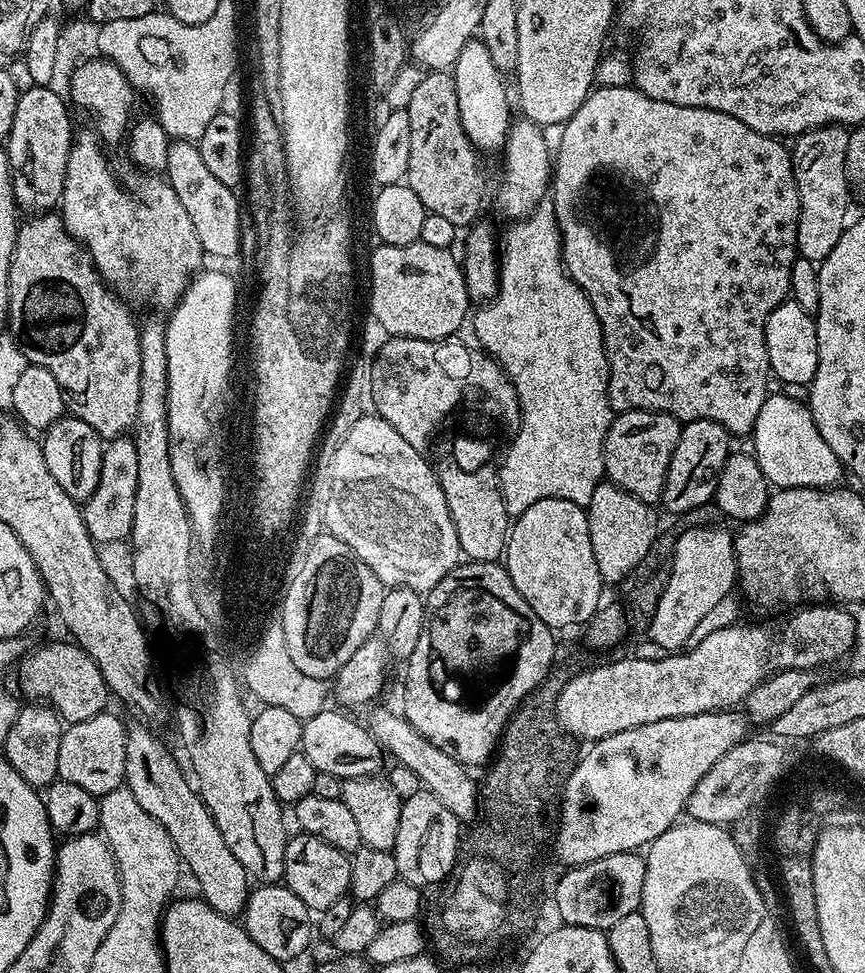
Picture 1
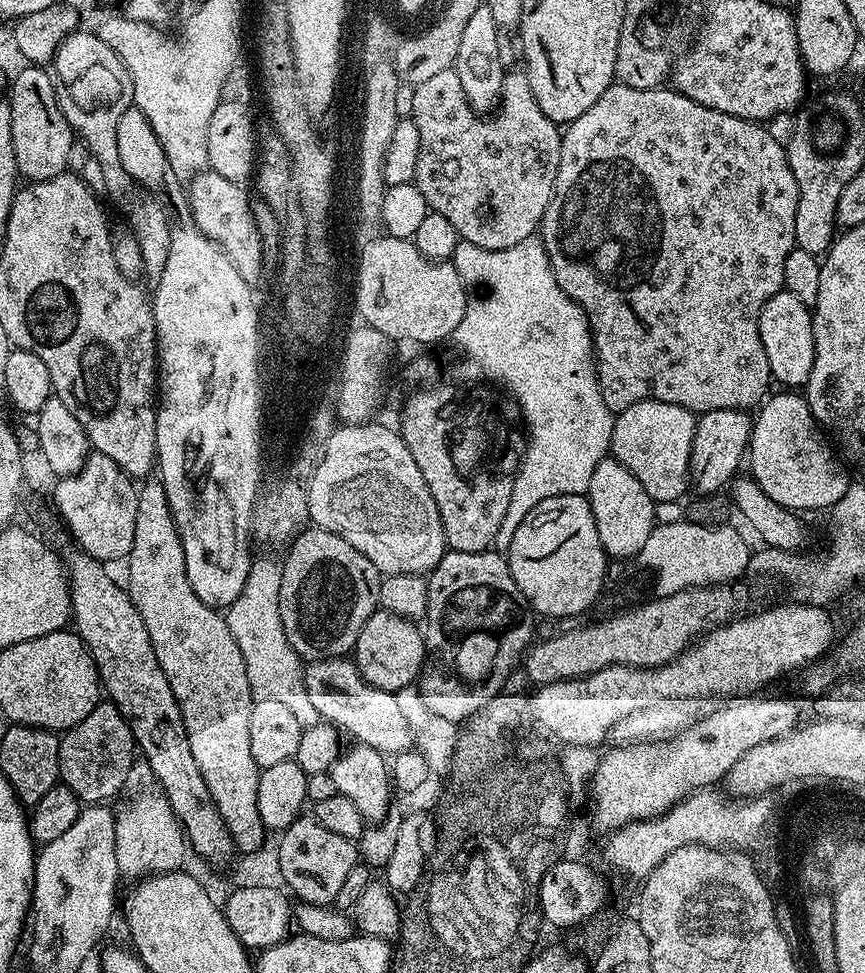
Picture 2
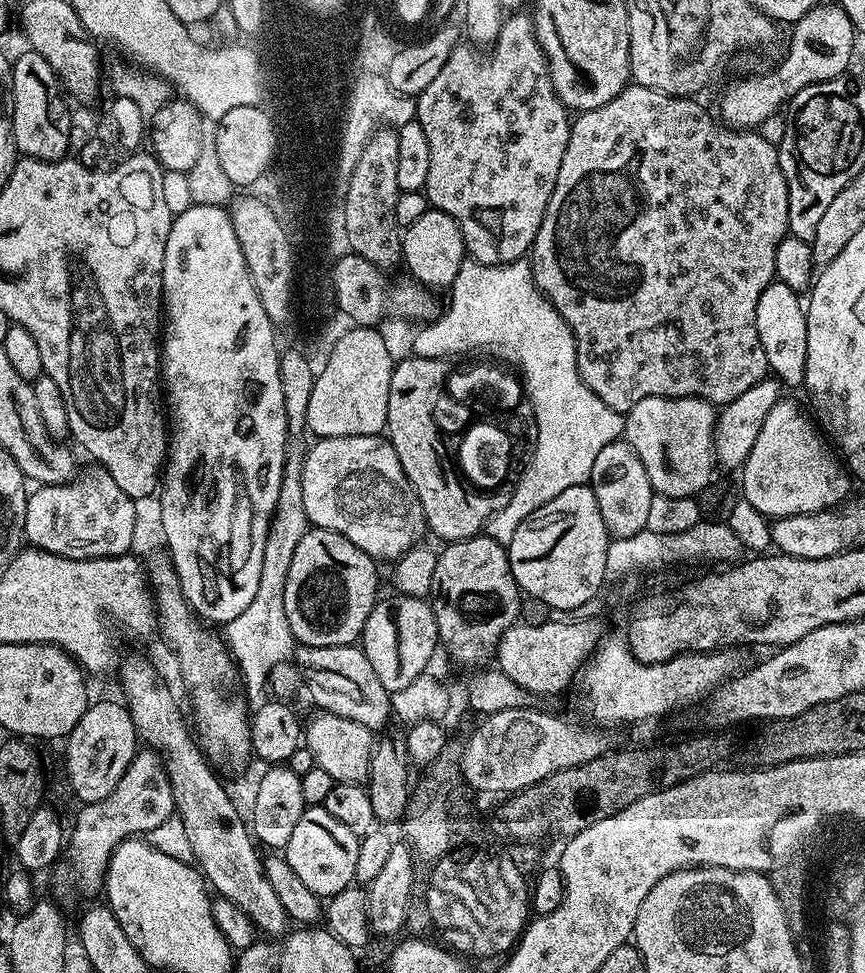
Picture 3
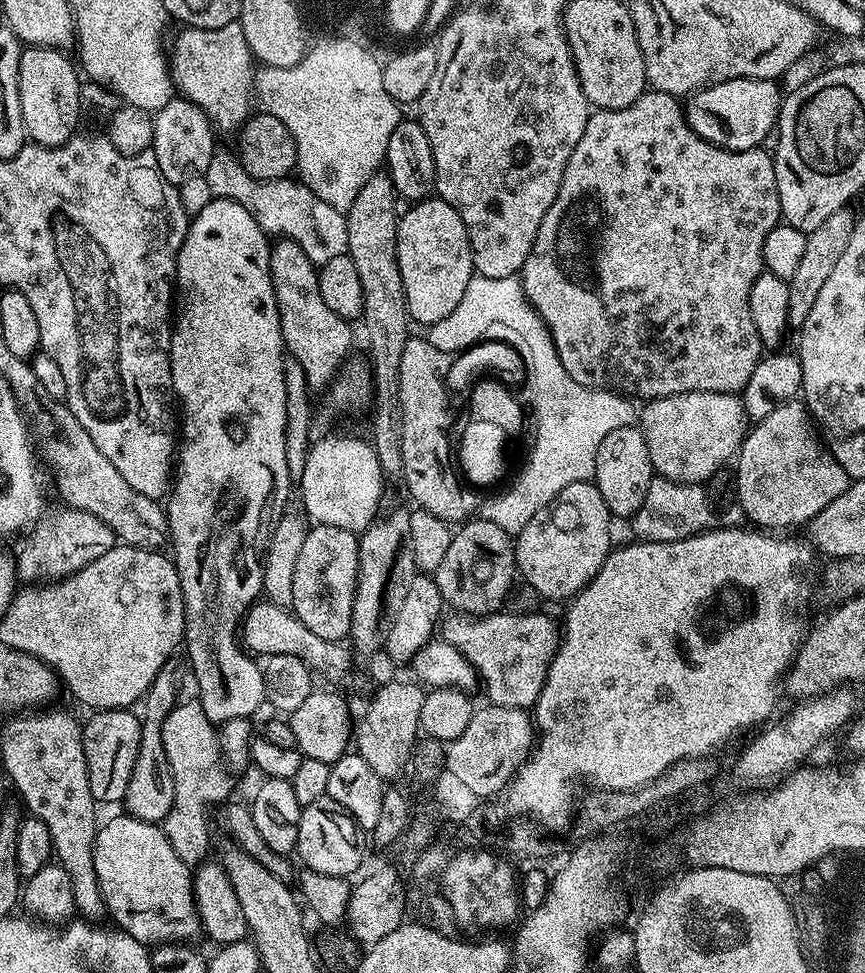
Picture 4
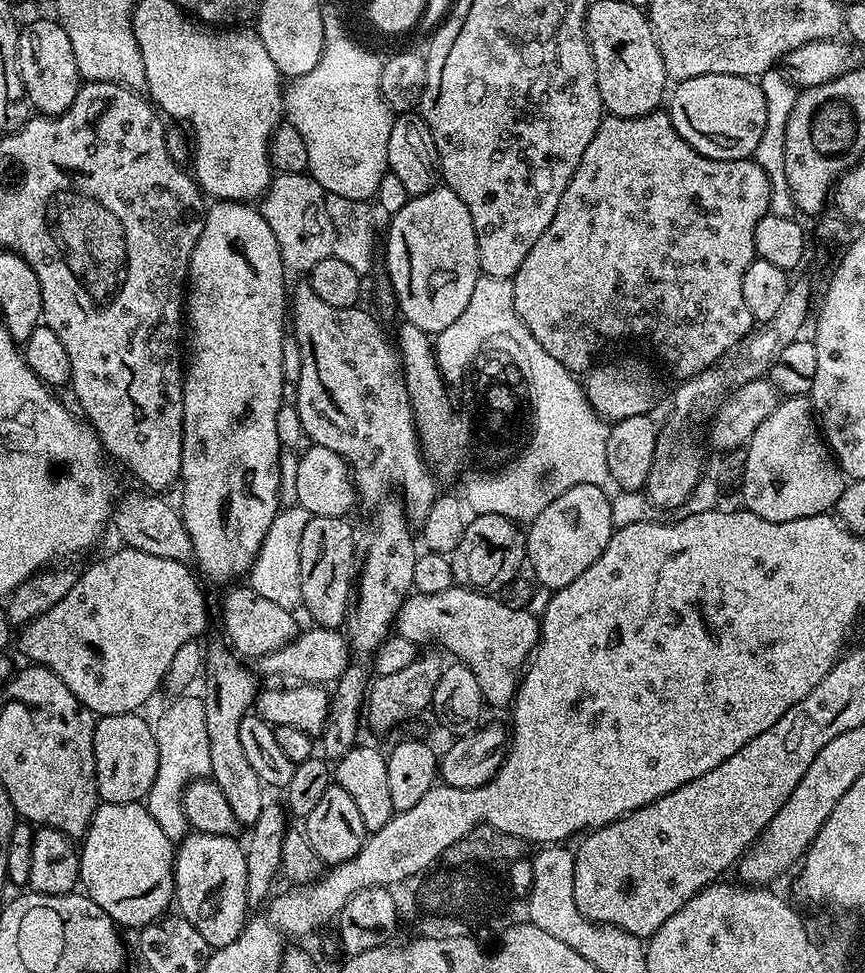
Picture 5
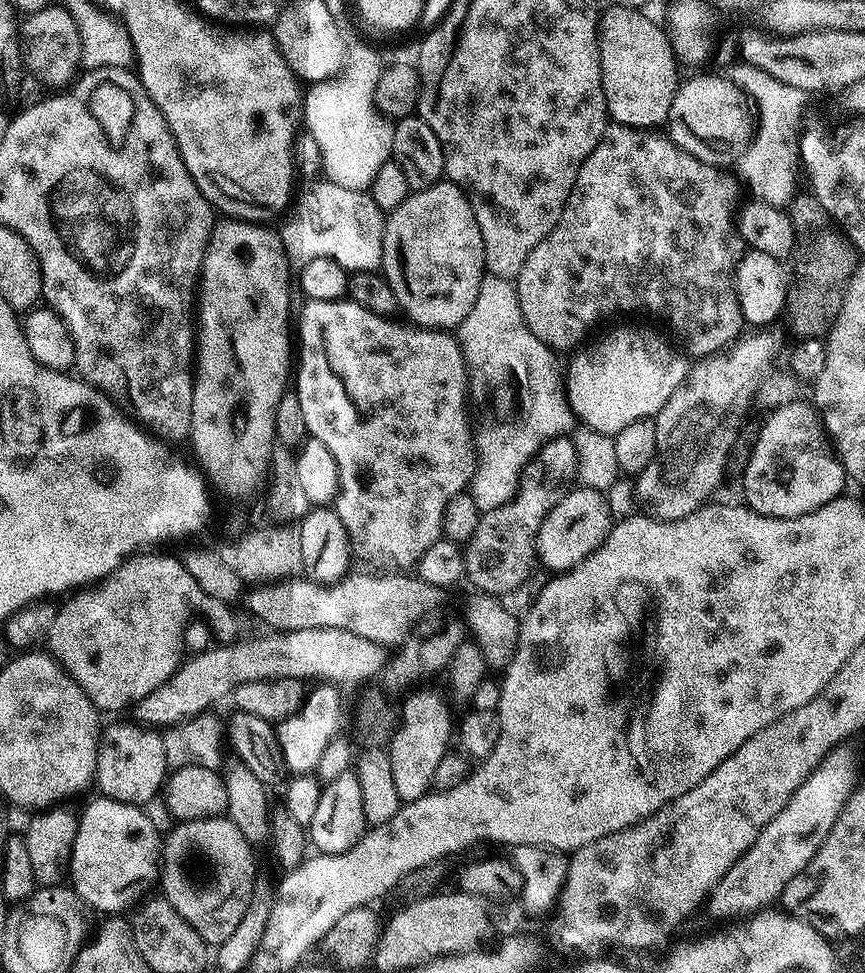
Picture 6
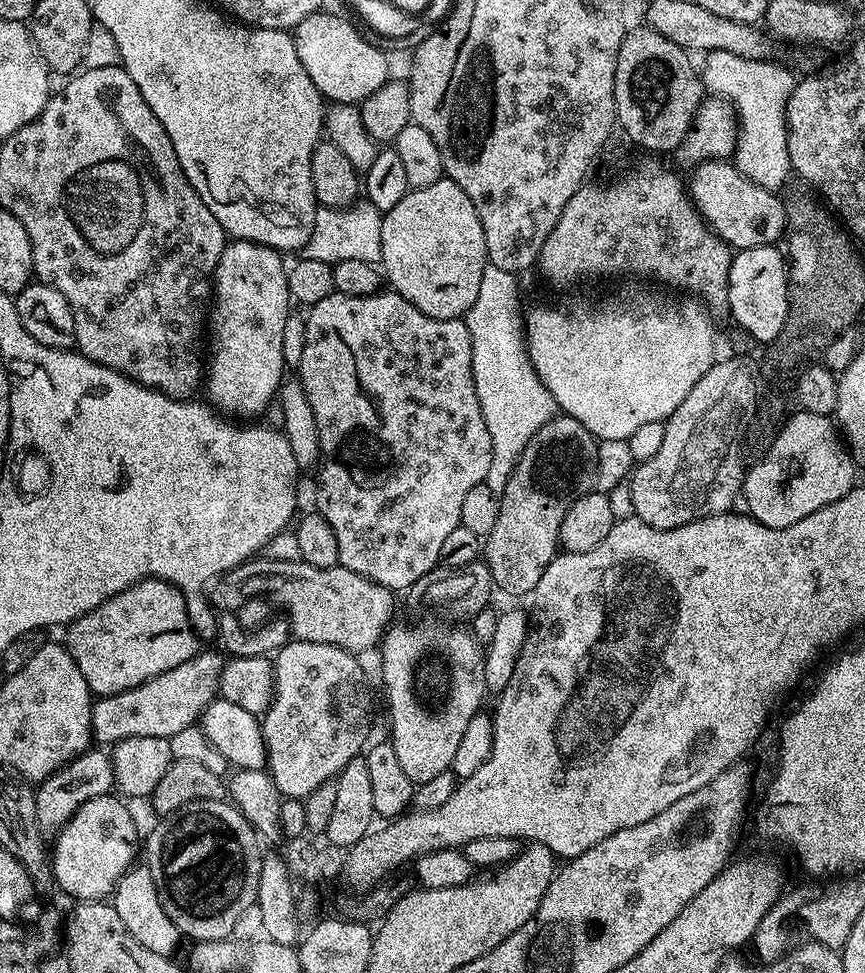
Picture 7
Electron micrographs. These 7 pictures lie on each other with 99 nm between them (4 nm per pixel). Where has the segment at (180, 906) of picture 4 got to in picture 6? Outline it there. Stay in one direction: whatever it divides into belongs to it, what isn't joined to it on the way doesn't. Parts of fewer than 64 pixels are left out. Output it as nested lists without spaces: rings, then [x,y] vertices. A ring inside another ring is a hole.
[[[103,794],[97,797],[78,816],[78,834],[68,863],[70,884],[89,909],[104,912],[100,914],[120,914],[127,904],[137,903],[140,888],[136,884],[157,879],[162,836],[156,833],[156,824],[143,807],[118,802]]]

